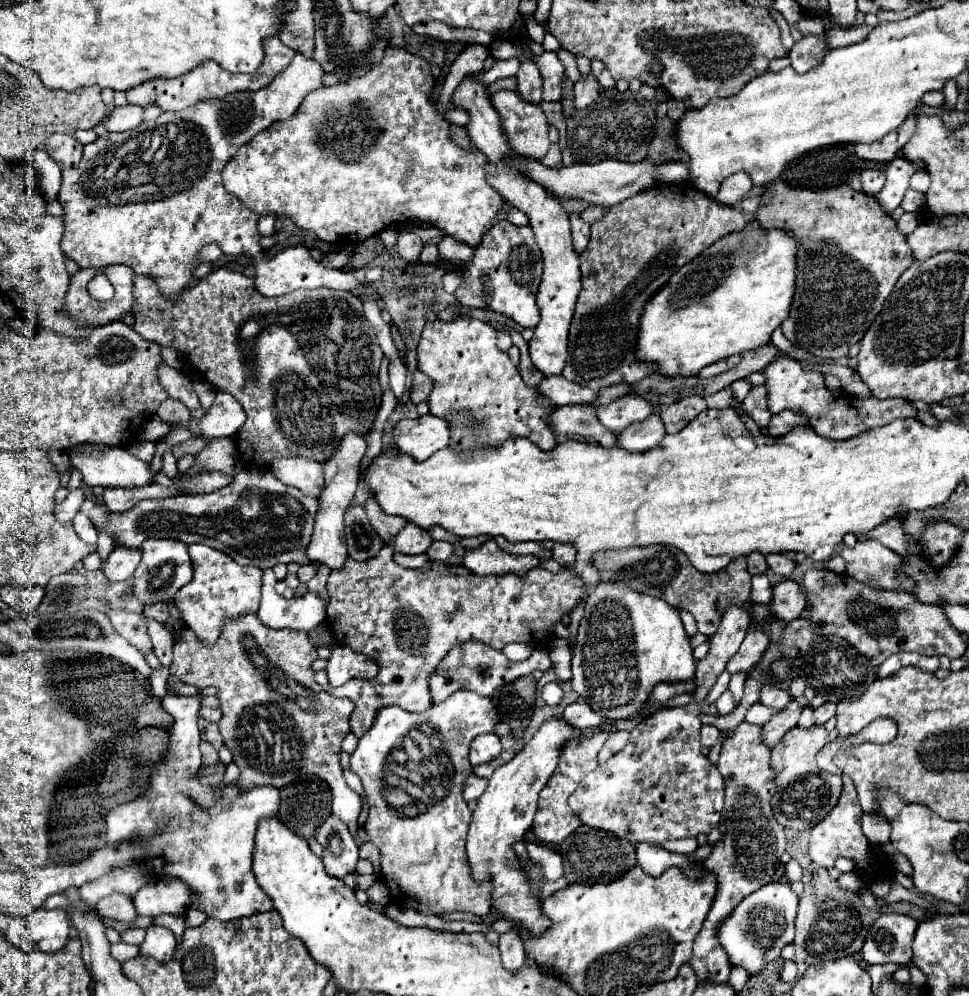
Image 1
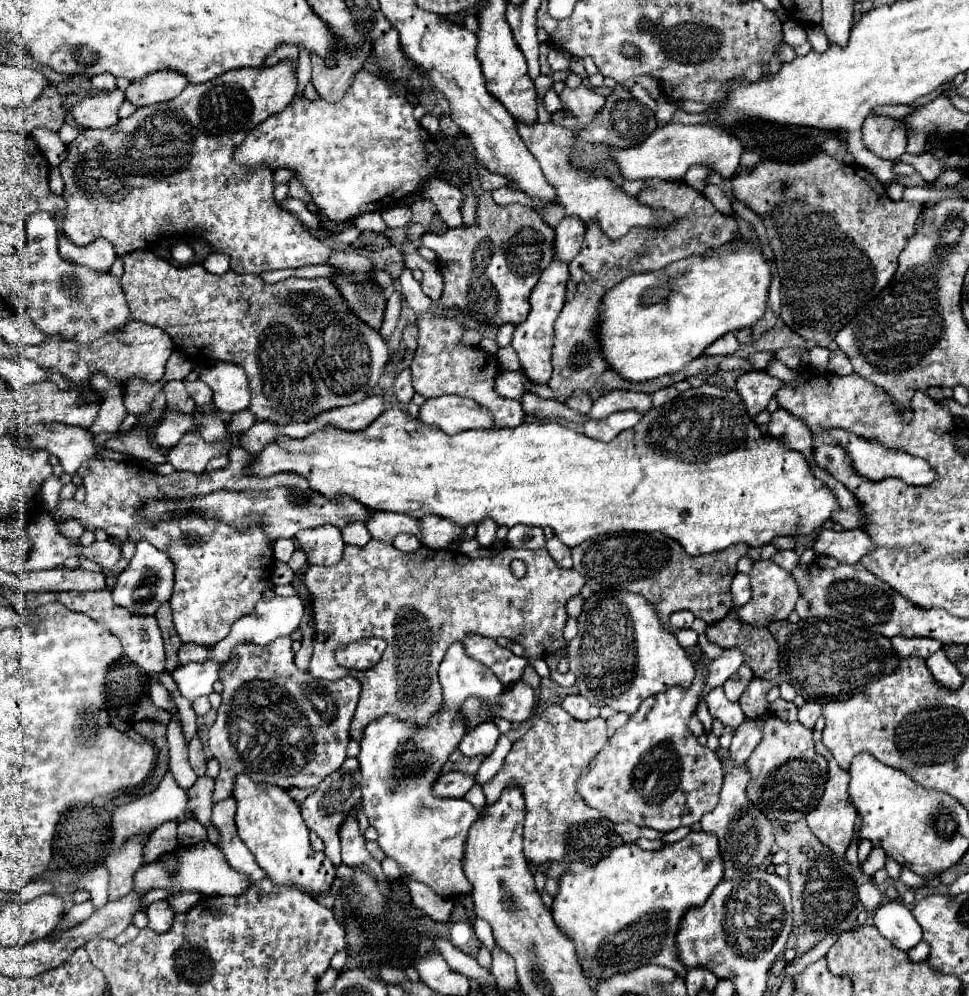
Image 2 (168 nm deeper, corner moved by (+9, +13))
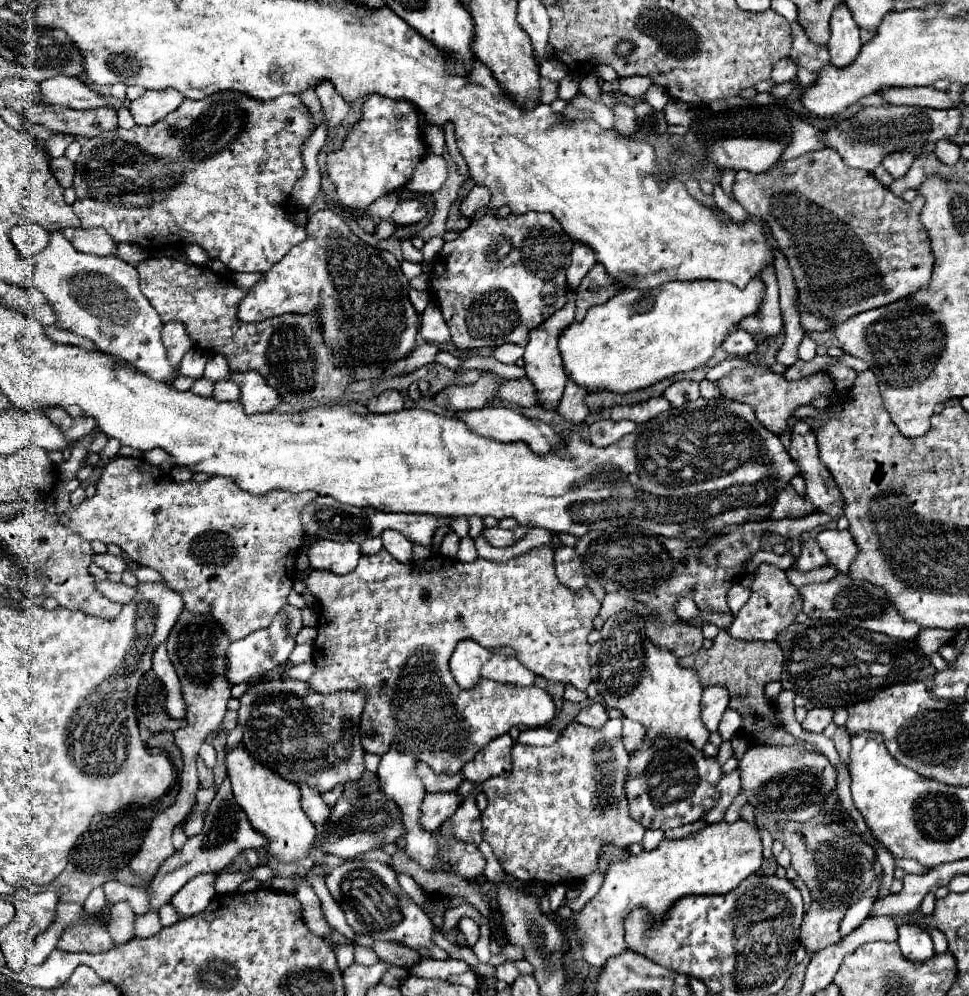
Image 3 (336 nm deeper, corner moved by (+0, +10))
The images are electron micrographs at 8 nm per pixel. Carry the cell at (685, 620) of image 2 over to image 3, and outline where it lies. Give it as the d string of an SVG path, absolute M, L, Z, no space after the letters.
M686 596L686 598L678 600L678 604L674 606L674 610L678 612L678 616L680 616L680 618L686 618L686 620L690 620L692 616L696 616L696 614L698 614L698 606L694 604L694 600L690 600L690 596Z

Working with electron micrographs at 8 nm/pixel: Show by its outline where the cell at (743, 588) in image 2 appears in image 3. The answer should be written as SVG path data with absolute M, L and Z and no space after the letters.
M734 584L730 588L730 592L728 592L728 606L730 606L730 610L734 614L738 614L748 598L750 598L750 590L744 588L744 586L740 586L740 584Z

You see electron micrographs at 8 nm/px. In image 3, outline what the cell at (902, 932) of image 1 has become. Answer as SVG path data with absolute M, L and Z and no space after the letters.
M902 924L898 934L900 934L900 938L898 938L900 950L908 960L926 962L936 954L934 946L932 946L932 938L926 930L916 928L914 924Z

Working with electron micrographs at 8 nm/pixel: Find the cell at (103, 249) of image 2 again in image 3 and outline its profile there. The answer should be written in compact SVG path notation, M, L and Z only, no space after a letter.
M64 228L62 234L74 244L76 250L94 256L108 256L114 252L116 242L104 228Z

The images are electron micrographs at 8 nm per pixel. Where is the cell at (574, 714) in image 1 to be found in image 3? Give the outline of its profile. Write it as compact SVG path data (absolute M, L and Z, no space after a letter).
M592 704L592 706L584 708L584 710L578 714L576 720L578 720L580 724L584 724L584 726L600 728L600 726L608 720L608 714L606 714L606 710L604 710L602 704Z

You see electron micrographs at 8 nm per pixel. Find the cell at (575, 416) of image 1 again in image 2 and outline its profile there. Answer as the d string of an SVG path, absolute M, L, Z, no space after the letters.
M525 393L523 399L523 409L527 415L533 415L537 419L547 419L547 417L563 417L567 421L575 421L575 423L585 423L587 417L569 409L567 405L553 401L553 399L539 399L535 393Z

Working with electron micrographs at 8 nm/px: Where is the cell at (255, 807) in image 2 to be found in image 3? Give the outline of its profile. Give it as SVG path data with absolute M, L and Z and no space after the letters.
M242 742L226 752L224 766L226 766L226 776L232 782L232 792L236 802L246 812L250 824L270 840L266 850L276 860L282 862L298 862L306 858L314 850L316 828L300 806L298 786L290 784L288 780L282 780L282 776L270 772L264 764L258 764L258 760L254 760L254 756L250 756L246 748L242 748Z

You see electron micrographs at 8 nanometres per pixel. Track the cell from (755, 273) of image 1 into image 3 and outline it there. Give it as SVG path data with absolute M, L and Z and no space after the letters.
M754 278L746 288L736 288L730 282L714 280L694 280L694 282L666 282L656 288L636 290L624 288L612 296L606 304L594 306L586 312L582 322L572 322L560 334L560 354L564 360L564 370L572 382L586 388L586 392L608 390L614 394L626 394L634 390L648 388L664 378L672 378L678 372L694 370L708 362L714 350L724 342L728 330L760 310L764 296L764 282Z

